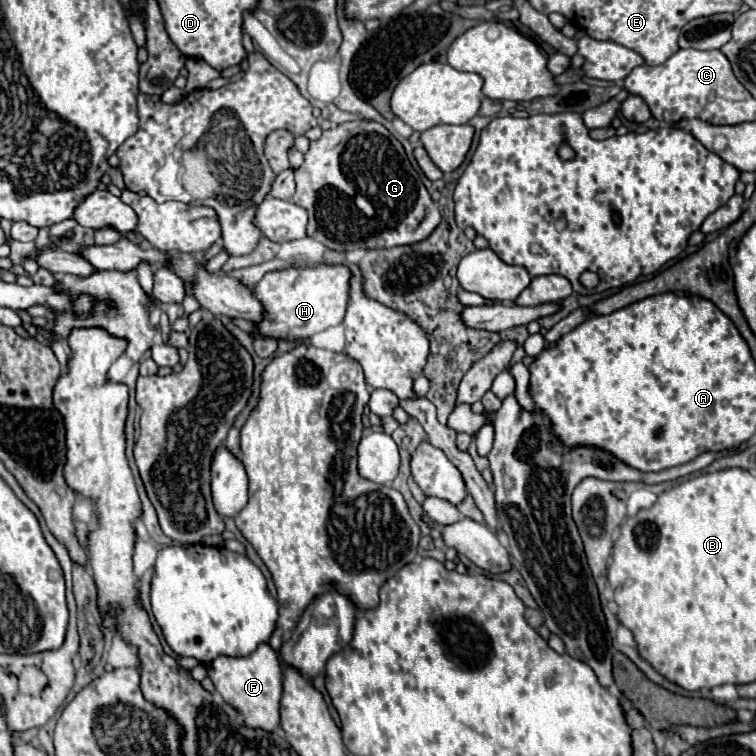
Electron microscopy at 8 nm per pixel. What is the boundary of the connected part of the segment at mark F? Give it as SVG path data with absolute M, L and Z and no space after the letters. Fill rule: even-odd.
M266 642L260 644L252 654L242 658L218 656L210 662L208 676L212 678L220 696L246 718L246 726L274 730L280 724L282 668L278 662L278 654Z

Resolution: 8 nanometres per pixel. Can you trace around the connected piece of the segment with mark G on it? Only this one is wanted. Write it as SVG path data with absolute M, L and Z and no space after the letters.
M354 120L324 130L318 140L310 140L304 162L294 170L296 192L292 202L308 212L306 234L324 246L346 252L354 248L392 248L426 240L442 222L436 202L430 198L418 172L410 166L402 144L374 120Z

